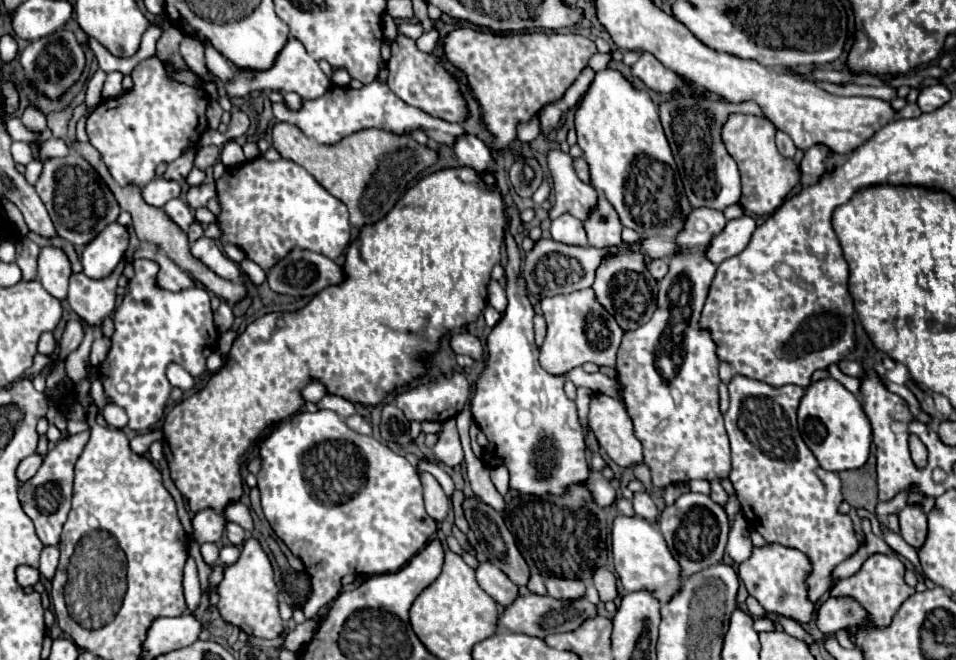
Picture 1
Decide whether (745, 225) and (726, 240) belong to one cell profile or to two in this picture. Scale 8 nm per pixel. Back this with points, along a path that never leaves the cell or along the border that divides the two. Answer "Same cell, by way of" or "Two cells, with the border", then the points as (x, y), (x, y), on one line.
Same cell, by way of (733, 238)

